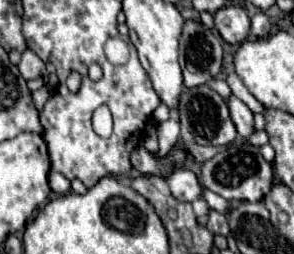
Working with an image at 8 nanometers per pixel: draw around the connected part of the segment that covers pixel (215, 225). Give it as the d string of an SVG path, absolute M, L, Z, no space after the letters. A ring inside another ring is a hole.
M211 210L211 212L209 212L207 228L209 228L213 234L223 234L223 236L227 236L227 234L229 234L229 222L227 222L227 216L221 214L221 212L217 212L217 210Z

